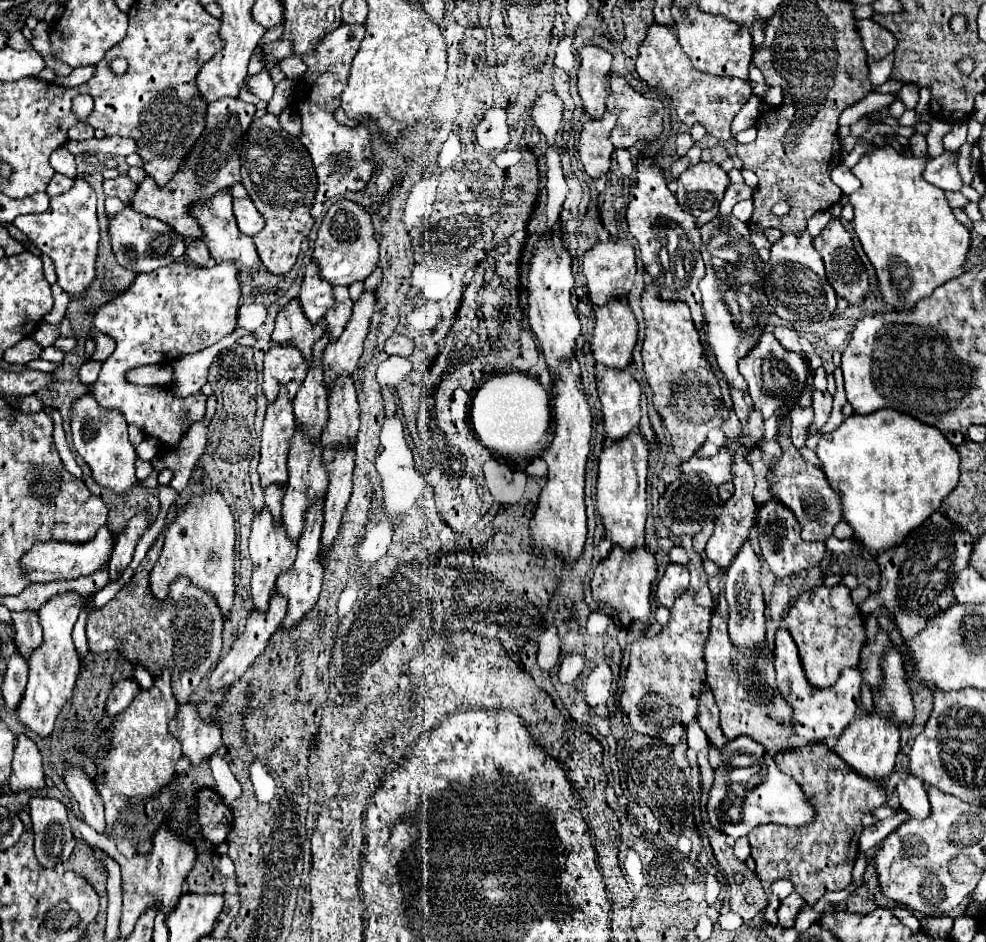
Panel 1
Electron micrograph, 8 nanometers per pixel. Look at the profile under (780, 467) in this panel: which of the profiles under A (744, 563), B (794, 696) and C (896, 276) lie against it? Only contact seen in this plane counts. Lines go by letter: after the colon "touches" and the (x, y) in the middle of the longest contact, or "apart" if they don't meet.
A: apart
B: apart
C: apart

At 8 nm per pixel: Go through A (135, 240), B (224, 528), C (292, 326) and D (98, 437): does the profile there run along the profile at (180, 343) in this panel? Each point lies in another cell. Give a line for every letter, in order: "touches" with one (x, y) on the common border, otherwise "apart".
A: touches (159, 267)
B: apart
C: apart
D: touches (108, 408)

